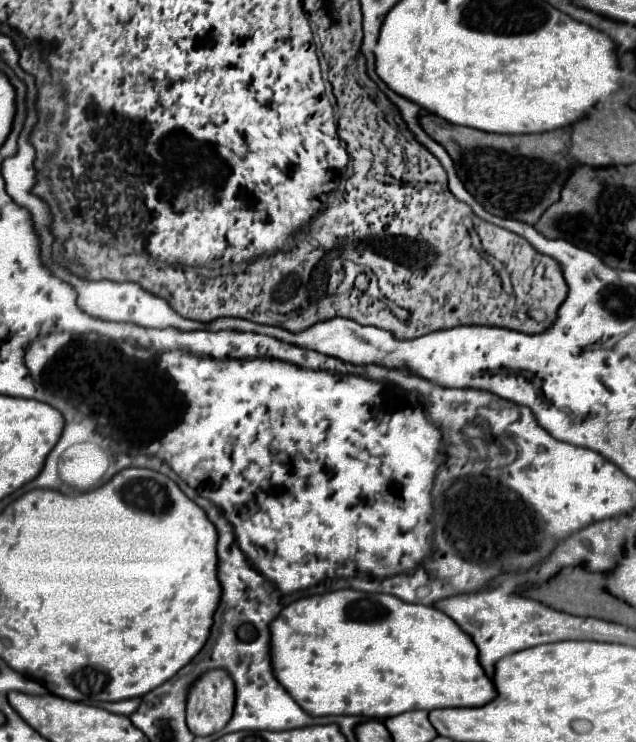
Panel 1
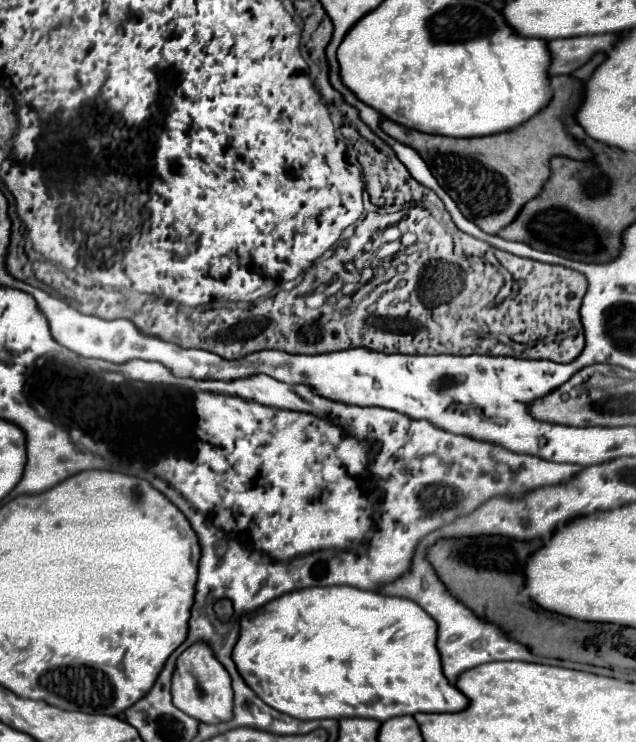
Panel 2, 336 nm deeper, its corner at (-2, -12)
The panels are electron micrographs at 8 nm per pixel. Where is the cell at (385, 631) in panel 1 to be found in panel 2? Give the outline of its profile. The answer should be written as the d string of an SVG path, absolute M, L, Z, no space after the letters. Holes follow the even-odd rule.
M312 586L286 592L240 620L240 636L232 652L236 668L244 682L272 708L300 718L352 718L360 716L384 722L400 714L416 712L460 712L468 698L440 672L440 654L436 652L436 622L412 600L384 596L372 590L352 586Z

